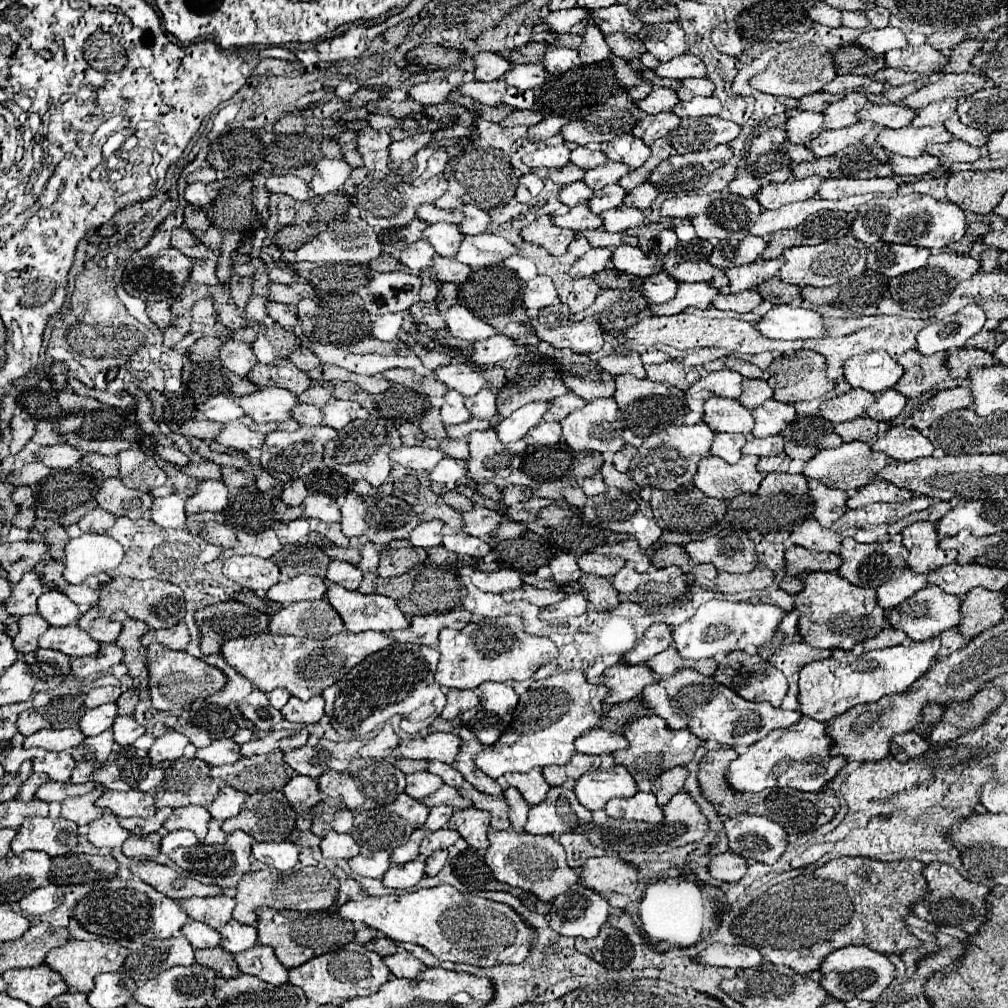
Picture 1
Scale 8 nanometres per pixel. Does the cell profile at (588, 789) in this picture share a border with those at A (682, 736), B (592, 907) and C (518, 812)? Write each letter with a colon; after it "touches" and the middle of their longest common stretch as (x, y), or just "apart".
A: touches (628, 770)
B: apart
C: apart

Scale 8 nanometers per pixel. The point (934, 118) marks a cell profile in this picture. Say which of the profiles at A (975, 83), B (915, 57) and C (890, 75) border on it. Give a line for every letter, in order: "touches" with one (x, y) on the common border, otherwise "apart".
A: touches (926, 106)
B: apart
C: apart

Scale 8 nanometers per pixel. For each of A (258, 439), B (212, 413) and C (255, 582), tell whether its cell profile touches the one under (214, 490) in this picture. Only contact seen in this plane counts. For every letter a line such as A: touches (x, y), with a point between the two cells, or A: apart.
A: apart
B: apart
C: apart

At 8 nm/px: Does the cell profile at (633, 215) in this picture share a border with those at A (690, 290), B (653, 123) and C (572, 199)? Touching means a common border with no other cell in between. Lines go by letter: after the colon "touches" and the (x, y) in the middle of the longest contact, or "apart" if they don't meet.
A: apart
B: apart
C: apart

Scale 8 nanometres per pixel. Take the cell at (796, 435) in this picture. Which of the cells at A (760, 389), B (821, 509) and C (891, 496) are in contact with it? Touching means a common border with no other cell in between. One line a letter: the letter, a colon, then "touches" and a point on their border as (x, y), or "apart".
A: apart
B: apart
C: apart

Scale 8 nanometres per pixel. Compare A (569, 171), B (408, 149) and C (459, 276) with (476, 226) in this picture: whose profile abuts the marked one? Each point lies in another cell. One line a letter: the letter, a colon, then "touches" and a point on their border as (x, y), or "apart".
A: apart
B: apart
C: apart

